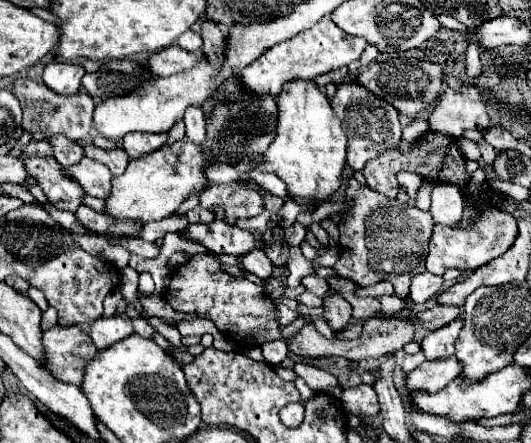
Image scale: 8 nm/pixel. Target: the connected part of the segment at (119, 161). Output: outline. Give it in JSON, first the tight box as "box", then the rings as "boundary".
{"box":[85,144,128,176],"boundary":[[[89,144],[89,146],[85,146],[85,156],[91,158],[91,160],[97,160],[101,164],[105,164],[111,170],[113,176],[123,174],[128,164],[128,155],[121,147],[107,152],[107,150],[101,150],[101,148]]]}

